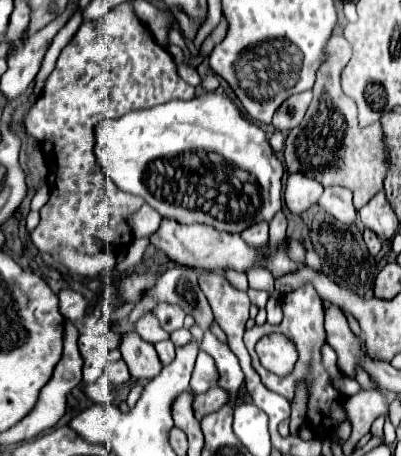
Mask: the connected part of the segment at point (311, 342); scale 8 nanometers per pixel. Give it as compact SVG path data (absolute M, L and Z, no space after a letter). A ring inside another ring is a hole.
M303 284L299 286L297 290L293 292L287 292L283 298L281 298L281 308L283 308L283 322L279 326L271 326L271 324L263 324L263 326L253 326L253 328L247 328L245 330L245 336L243 336L243 342L251 354L251 360L253 360L253 366L255 370L259 372L263 384L285 396L287 400L293 400L293 390L295 390L295 382L297 380L305 380L309 382L309 390L311 390L311 396L309 396L309 410L307 410L307 420L309 420L309 426L313 430L315 436L325 436L331 432L333 426L337 426L339 422L345 420L345 410L341 406L341 396L339 392L329 384L329 376L321 364L321 346L325 344L325 328L323 328L323 310L321 310L321 298L317 294L317 290L311 286L311 284ZM271 332L279 332L283 336L287 336L295 348L297 348L297 362L295 362L295 368L291 374L287 376L277 376L269 370L265 370L259 360L257 360L257 354L255 354L255 344L259 338L263 338L265 334L271 334Z

